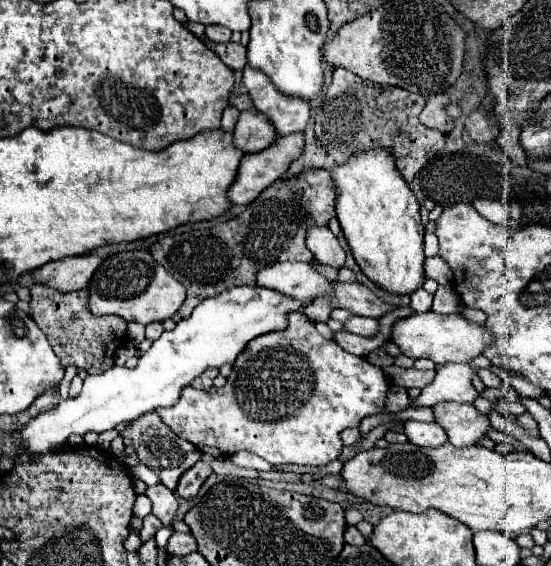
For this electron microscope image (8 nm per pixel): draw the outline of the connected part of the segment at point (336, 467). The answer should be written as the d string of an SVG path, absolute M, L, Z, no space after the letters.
M335 460L334 462L331 462L327 464L326 466L321 467L314 467L314 466L298 466L298 465L280 465L279 470L284 472L287 470L287 472L295 472L300 474L339 474L342 470L344 463L342 463L339 460Z

